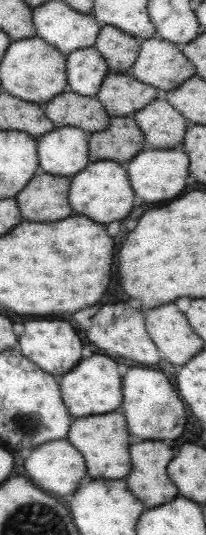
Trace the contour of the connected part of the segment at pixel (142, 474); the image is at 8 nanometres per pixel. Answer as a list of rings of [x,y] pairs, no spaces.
[[[160,441],[130,445],[132,469],[126,475],[128,491],[142,505],[162,505],[176,495],[176,487],[166,477],[166,463],[172,459],[168,445]]]

